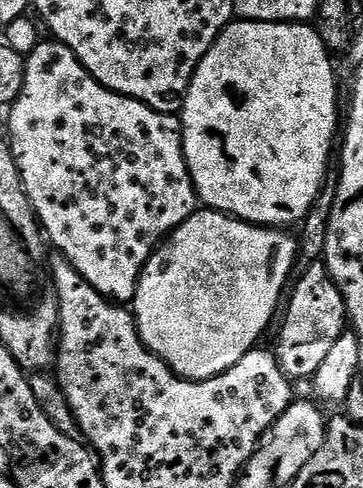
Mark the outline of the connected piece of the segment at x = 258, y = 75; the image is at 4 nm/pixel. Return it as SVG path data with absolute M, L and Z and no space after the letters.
M236 19L234 22L227 25L219 36L215 40L215 44L204 54L202 62L195 67L195 73L191 79L191 85L188 86L185 95L181 100L181 127L183 130L183 153L187 159L187 168L191 171L191 180L195 184L195 195L200 201L203 200L208 209L217 212L226 212L228 216L234 216L237 220L245 220L248 224L258 224L260 226L266 226L269 228L277 228L280 230L290 229L290 224L295 226L302 225L303 220L309 214L309 210L313 206L313 202L317 198L317 194L321 190L323 180L327 177L329 171L329 165L327 163L331 160L331 143L336 143L337 132L335 136L335 127L340 127L341 124L341 108L339 112L339 96L335 93L335 68L331 65L333 60L332 53L328 52L327 48L323 44L323 39L320 38L319 33L315 31L314 27L307 22L276 22L274 20L240 20Z

